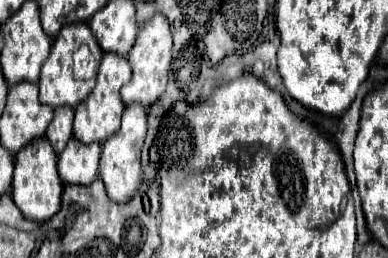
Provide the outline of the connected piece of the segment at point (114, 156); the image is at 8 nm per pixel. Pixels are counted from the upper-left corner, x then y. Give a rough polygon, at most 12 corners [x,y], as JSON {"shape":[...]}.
{"shape":[[126,105],[102,147],[108,197],[126,203],[140,185],[146,109]]}

